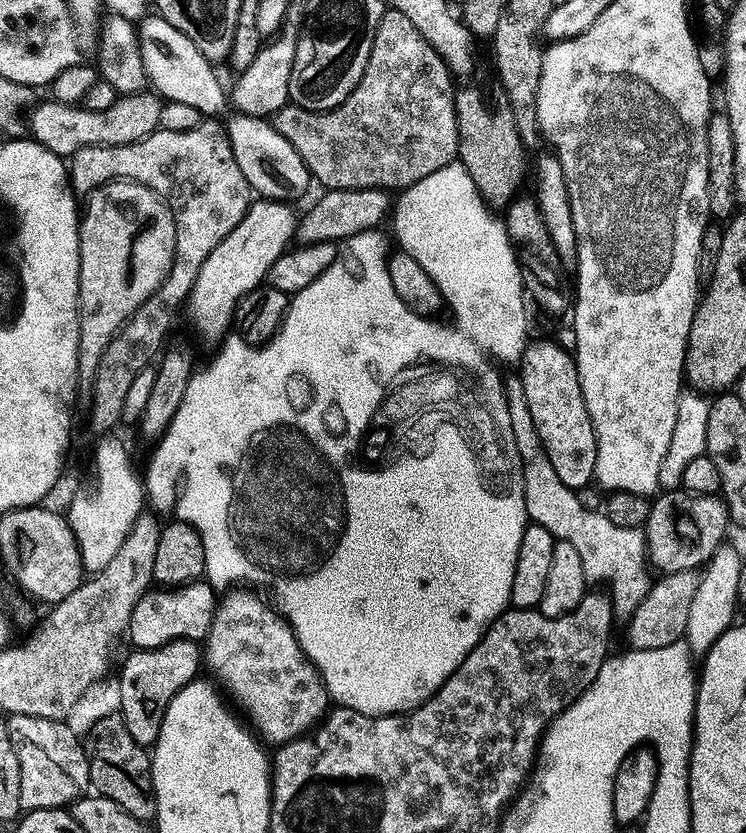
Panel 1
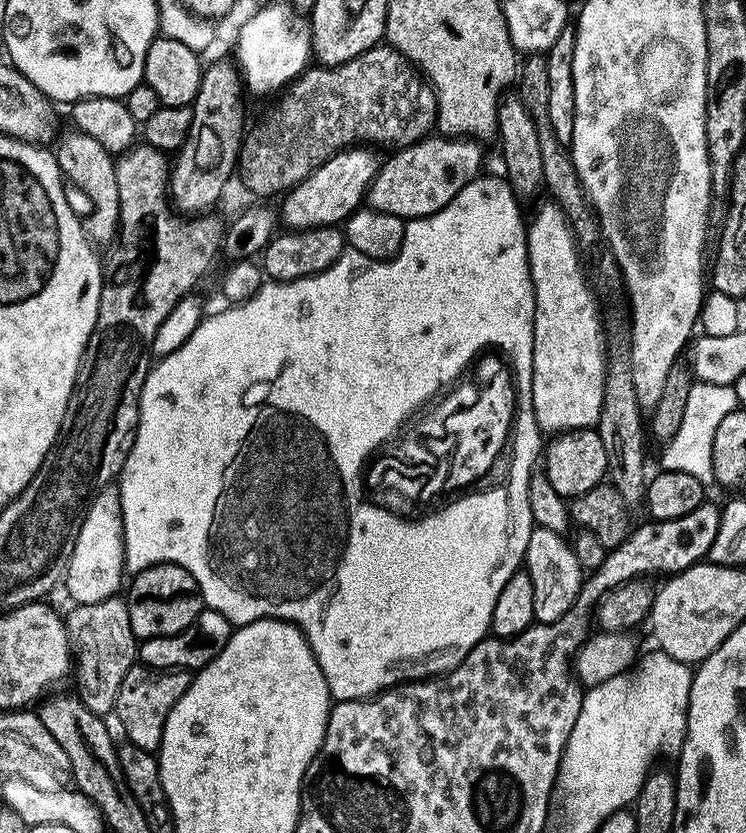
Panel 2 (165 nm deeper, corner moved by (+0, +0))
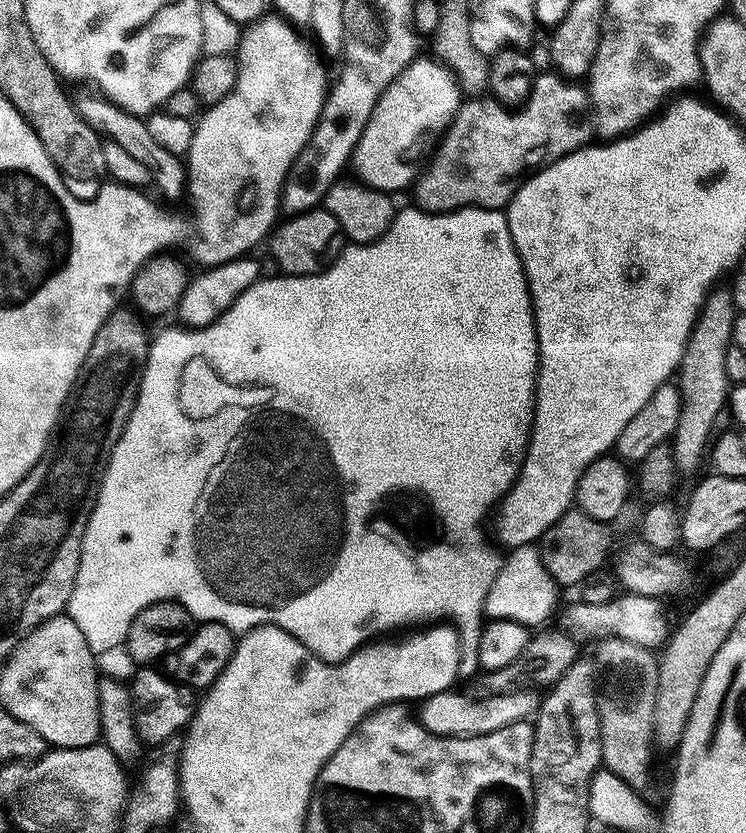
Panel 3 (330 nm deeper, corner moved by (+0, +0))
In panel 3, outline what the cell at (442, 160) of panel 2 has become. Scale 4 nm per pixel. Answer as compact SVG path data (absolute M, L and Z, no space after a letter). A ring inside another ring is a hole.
M551 74L552 76L537 75L534 80L532 89L532 97L527 100L519 110L505 108L503 104L499 104L497 100L491 98L468 98L460 105L460 113L454 118L454 122L448 127L448 131L444 133L434 155L431 157L430 163L421 172L419 180L414 185L414 193L416 192L415 207L421 212L458 212L461 208L490 208L493 210L507 209L512 199L516 196L516 191L520 185L528 179L529 176L535 176L542 168L548 168L551 164L556 164L560 160L565 160L570 154L574 154L580 148L585 147L589 143L588 139L593 139L594 124L590 119L590 92L587 87L581 86L579 83L564 79L559 74Z

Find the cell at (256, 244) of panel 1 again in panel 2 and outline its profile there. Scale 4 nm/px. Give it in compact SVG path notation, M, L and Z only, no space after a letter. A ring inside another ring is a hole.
M357 146L347 152L340 152L333 160L326 162L326 166L303 180L297 188L291 189L282 200L283 227L285 224L285 229L308 232L312 228L340 226L360 211L382 167L382 160L366 149L367 147Z

